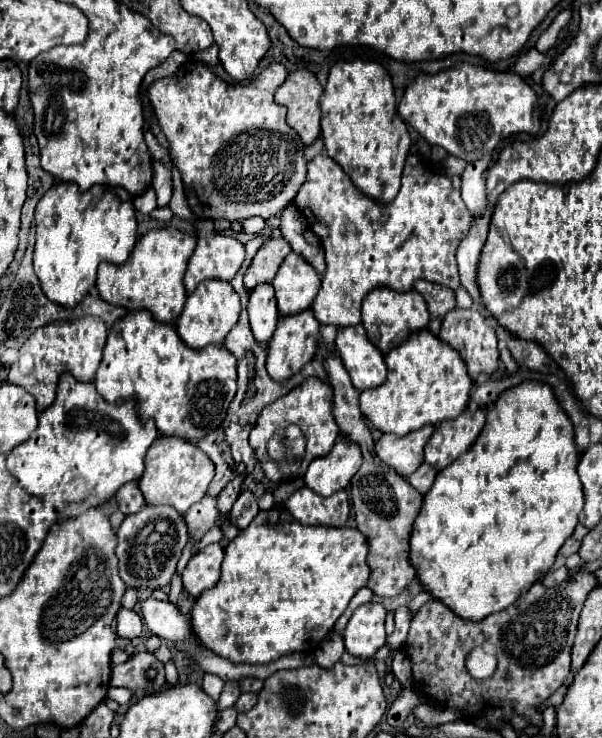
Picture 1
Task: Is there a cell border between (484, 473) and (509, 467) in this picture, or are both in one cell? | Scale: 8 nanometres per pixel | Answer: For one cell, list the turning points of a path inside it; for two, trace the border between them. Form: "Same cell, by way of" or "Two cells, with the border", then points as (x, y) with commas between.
Same cell, by way of (492, 465)

